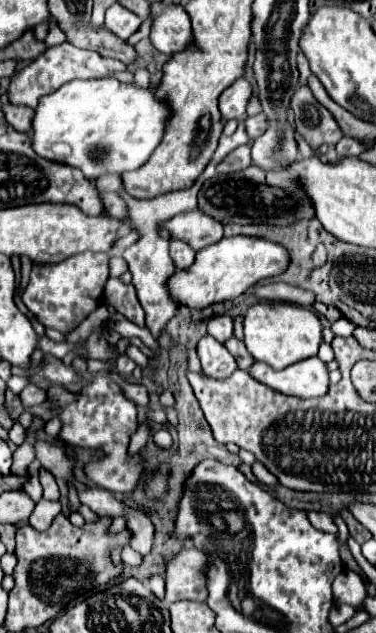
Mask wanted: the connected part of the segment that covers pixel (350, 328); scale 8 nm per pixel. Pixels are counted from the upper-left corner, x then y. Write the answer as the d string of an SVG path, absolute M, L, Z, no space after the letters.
M342 317L336 323L332 323L331 329L336 336L349 337L356 329L356 326L352 325L346 317Z

